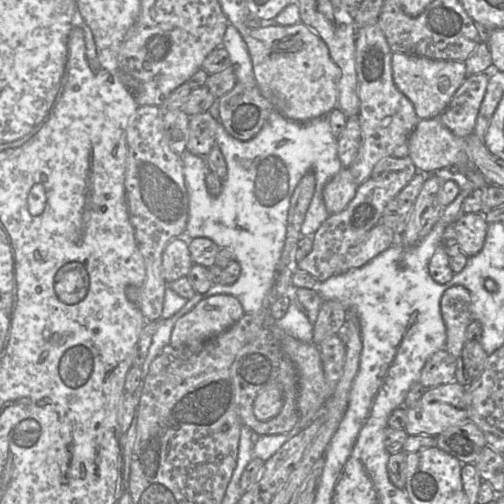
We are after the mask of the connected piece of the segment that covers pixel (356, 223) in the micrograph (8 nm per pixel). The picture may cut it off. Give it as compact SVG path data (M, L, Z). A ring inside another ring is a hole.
M409 156L381 159L369 177L357 188L354 198L336 214L330 214L312 237L312 250L296 264L296 270L303 270L322 282L337 273L337 267L348 249L360 243L377 224L390 200L404 188L416 174L417 169Z

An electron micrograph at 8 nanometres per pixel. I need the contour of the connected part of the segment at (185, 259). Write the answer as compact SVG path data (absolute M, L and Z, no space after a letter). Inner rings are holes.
M186 237L172 239L165 247L162 256L163 277L167 283L187 276L193 261Z

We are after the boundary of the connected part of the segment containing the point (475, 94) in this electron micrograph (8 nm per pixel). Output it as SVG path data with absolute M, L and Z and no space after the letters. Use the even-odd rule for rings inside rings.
M484 73L468 75L438 117L456 137L466 138L473 134L488 80Z

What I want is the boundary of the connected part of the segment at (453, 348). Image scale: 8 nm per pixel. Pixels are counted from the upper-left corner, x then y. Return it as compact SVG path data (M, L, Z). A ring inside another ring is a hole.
M461 285L448 288L440 300L440 309L446 327L446 349L456 359L464 346L470 315L471 296Z

